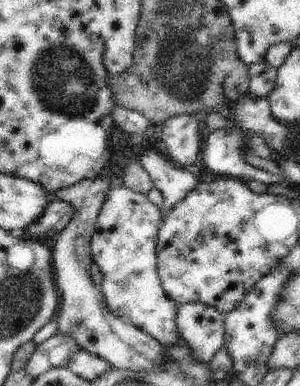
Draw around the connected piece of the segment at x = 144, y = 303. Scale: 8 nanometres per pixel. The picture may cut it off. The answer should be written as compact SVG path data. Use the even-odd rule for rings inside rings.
M125 185L110 189L98 214L91 239L91 256L98 264L104 282L99 286L108 310L120 318L130 320L163 348L180 342L177 328L178 306L168 299L157 272L155 252L160 220L160 207L150 204L144 194Z

